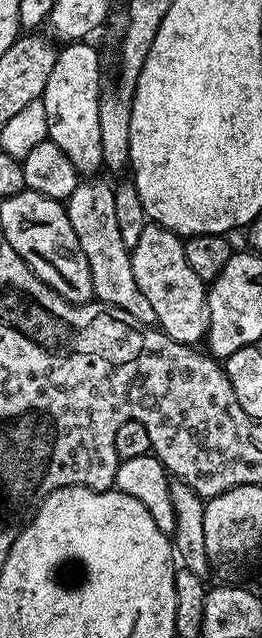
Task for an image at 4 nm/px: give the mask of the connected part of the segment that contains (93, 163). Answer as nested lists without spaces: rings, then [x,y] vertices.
[[[75,42],[65,45],[59,51],[56,66],[48,78],[48,86],[44,86],[41,100],[44,102],[44,115],[48,117],[48,139],[56,142],[64,154],[68,154],[68,162],[76,166],[76,170],[83,177],[95,175],[97,168],[103,167],[102,151],[100,150],[100,102],[102,101],[102,60],[90,42]]]

